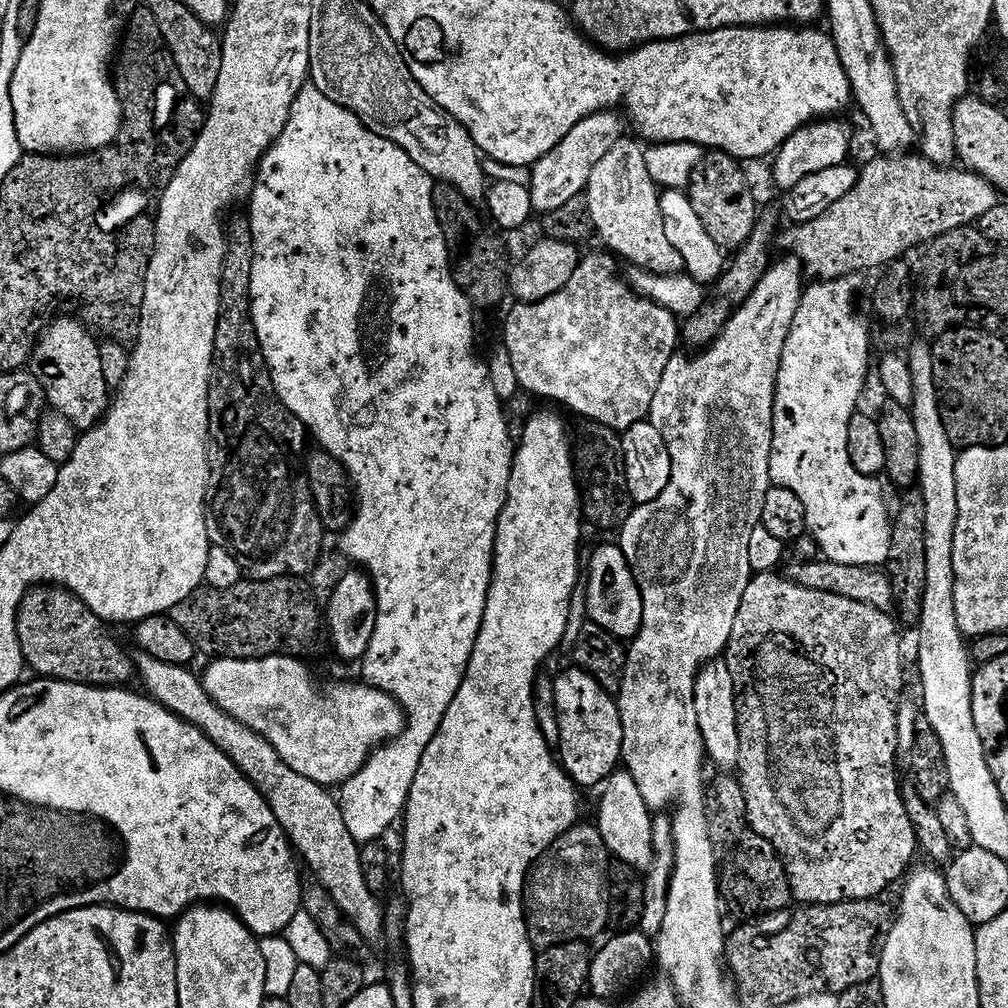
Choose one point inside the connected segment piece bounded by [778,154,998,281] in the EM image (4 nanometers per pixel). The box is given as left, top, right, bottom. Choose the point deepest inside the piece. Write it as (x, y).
(900, 201)

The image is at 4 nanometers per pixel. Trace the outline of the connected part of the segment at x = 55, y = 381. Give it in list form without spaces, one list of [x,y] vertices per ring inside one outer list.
[[[53,319],[53,324],[41,331],[32,349],[30,371],[44,387],[51,411],[65,416],[78,430],[89,430],[109,412],[110,389],[103,374],[97,337],[79,319],[71,319]]]

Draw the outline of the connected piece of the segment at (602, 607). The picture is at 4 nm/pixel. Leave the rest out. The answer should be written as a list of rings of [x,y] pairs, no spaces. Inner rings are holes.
[[[619,543],[604,544],[586,564],[586,583],[588,586],[588,617],[591,623],[602,626],[622,642],[631,641],[642,626],[644,599],[640,584],[636,580],[634,566],[626,558]]]

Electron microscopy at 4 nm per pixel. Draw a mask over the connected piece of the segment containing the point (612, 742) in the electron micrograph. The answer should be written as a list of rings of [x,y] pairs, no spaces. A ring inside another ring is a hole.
[[[581,668],[569,669],[555,677],[560,731],[558,759],[575,784],[587,790],[595,784],[603,785],[617,771],[624,755],[624,727],[617,697]]]

